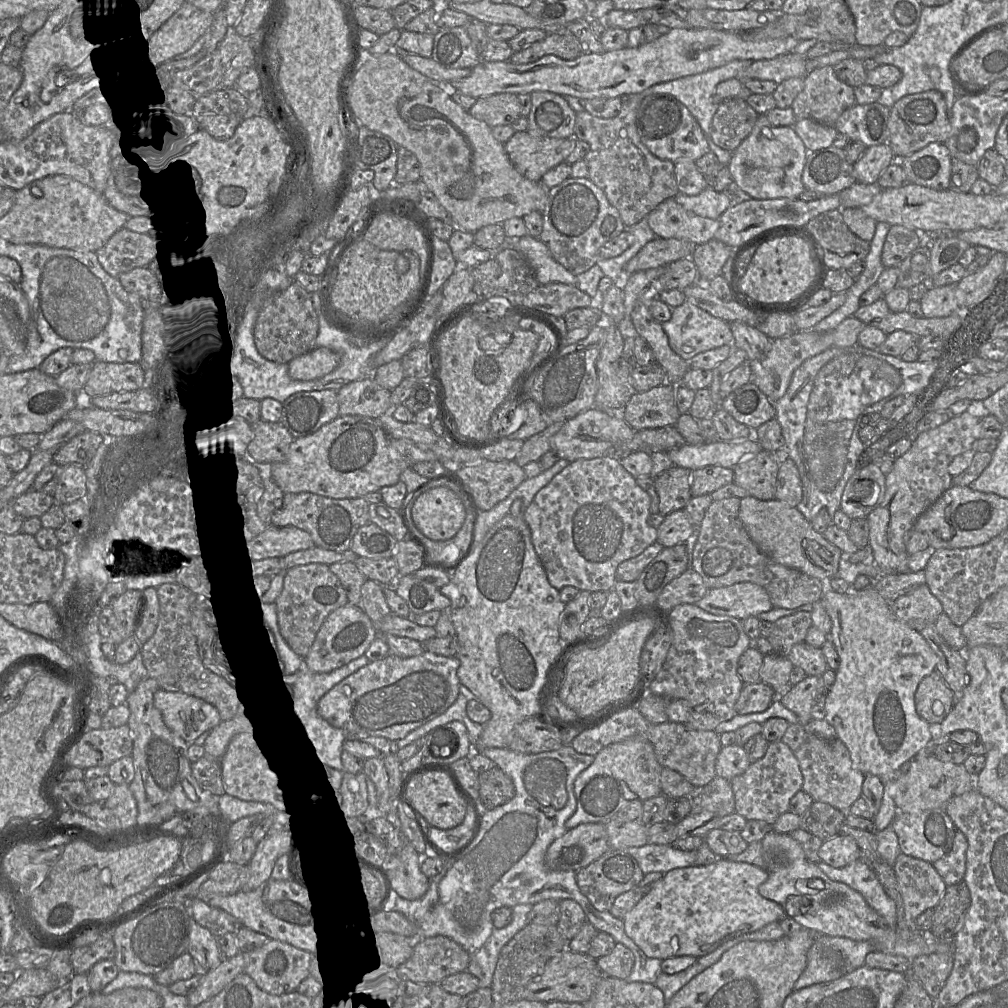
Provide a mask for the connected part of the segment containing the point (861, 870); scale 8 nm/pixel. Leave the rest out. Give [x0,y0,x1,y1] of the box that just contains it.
[817,859,896,927]

